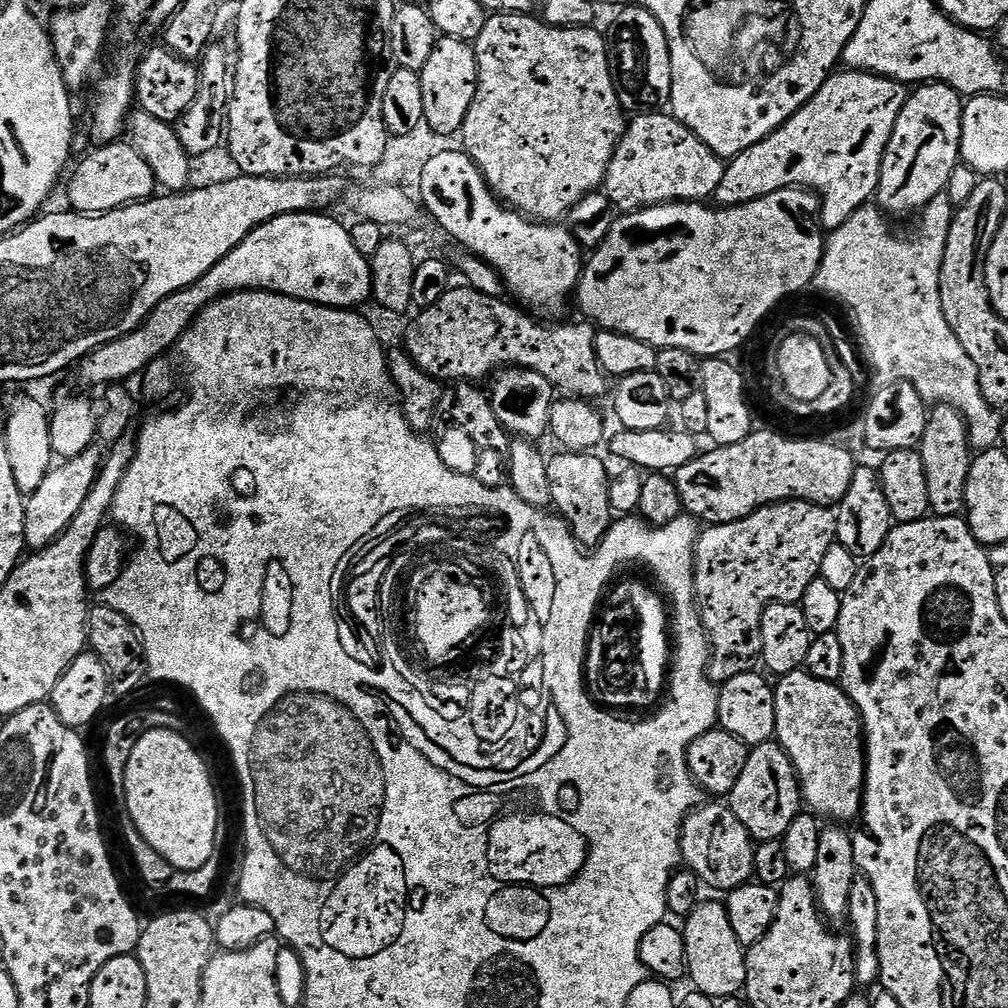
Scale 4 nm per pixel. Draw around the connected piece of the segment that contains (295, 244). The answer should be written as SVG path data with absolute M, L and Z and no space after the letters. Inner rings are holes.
M323 211L315 212L291 212L275 216L270 222L259 224L248 237L222 262L218 262L198 282L170 294L137 326L130 334L118 338L114 342L104 344L101 348L95 348L89 352L82 361L79 369L80 376L88 384L100 384L109 386L128 382L131 376L139 377L150 362L161 359L165 354L177 347L181 336L192 327L197 316L212 303L222 296L228 296L231 292L243 292L245 290L259 290L262 292L276 292L279 296L289 296L295 300L305 300L311 304L320 304L324 308L355 309L356 304L366 301L372 295L372 265L367 255L360 253L358 245L352 241L352 236L332 216L324 216Z

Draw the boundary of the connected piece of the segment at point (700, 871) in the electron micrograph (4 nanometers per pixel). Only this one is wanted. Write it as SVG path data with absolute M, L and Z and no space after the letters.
M708 803L712 804L698 806L684 820L684 825L680 828L680 854L683 863L707 887L709 884L712 888L731 890L753 879L752 867L756 853L754 838L746 830L746 826L738 822L727 803Z

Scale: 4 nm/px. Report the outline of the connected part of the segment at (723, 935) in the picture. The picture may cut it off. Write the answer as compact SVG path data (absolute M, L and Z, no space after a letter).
M707 900L697 904L682 924L688 959L687 975L690 980L692 976L691 987L713 998L743 993L746 982L745 945L738 942L738 934L734 934L734 926L730 926L727 907Z

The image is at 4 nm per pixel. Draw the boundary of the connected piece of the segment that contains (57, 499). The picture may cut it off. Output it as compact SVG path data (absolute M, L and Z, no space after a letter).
M93 446L82 454L69 456L63 462L51 467L38 488L26 496L24 501L24 543L29 549L39 550L45 548L58 539L74 522L74 514L82 510L82 502L90 494L100 473L102 452L99 447Z

